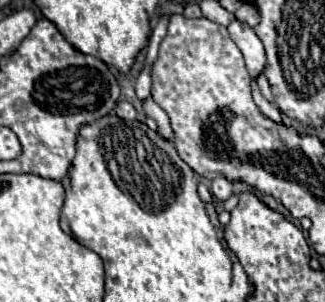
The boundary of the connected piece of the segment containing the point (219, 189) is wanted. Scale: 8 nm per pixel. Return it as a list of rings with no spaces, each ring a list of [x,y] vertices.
[[[217,177],[217,179],[213,179],[211,193],[213,193],[215,199],[219,199],[219,201],[227,201],[227,199],[233,195],[233,185],[231,185],[225,177]]]

